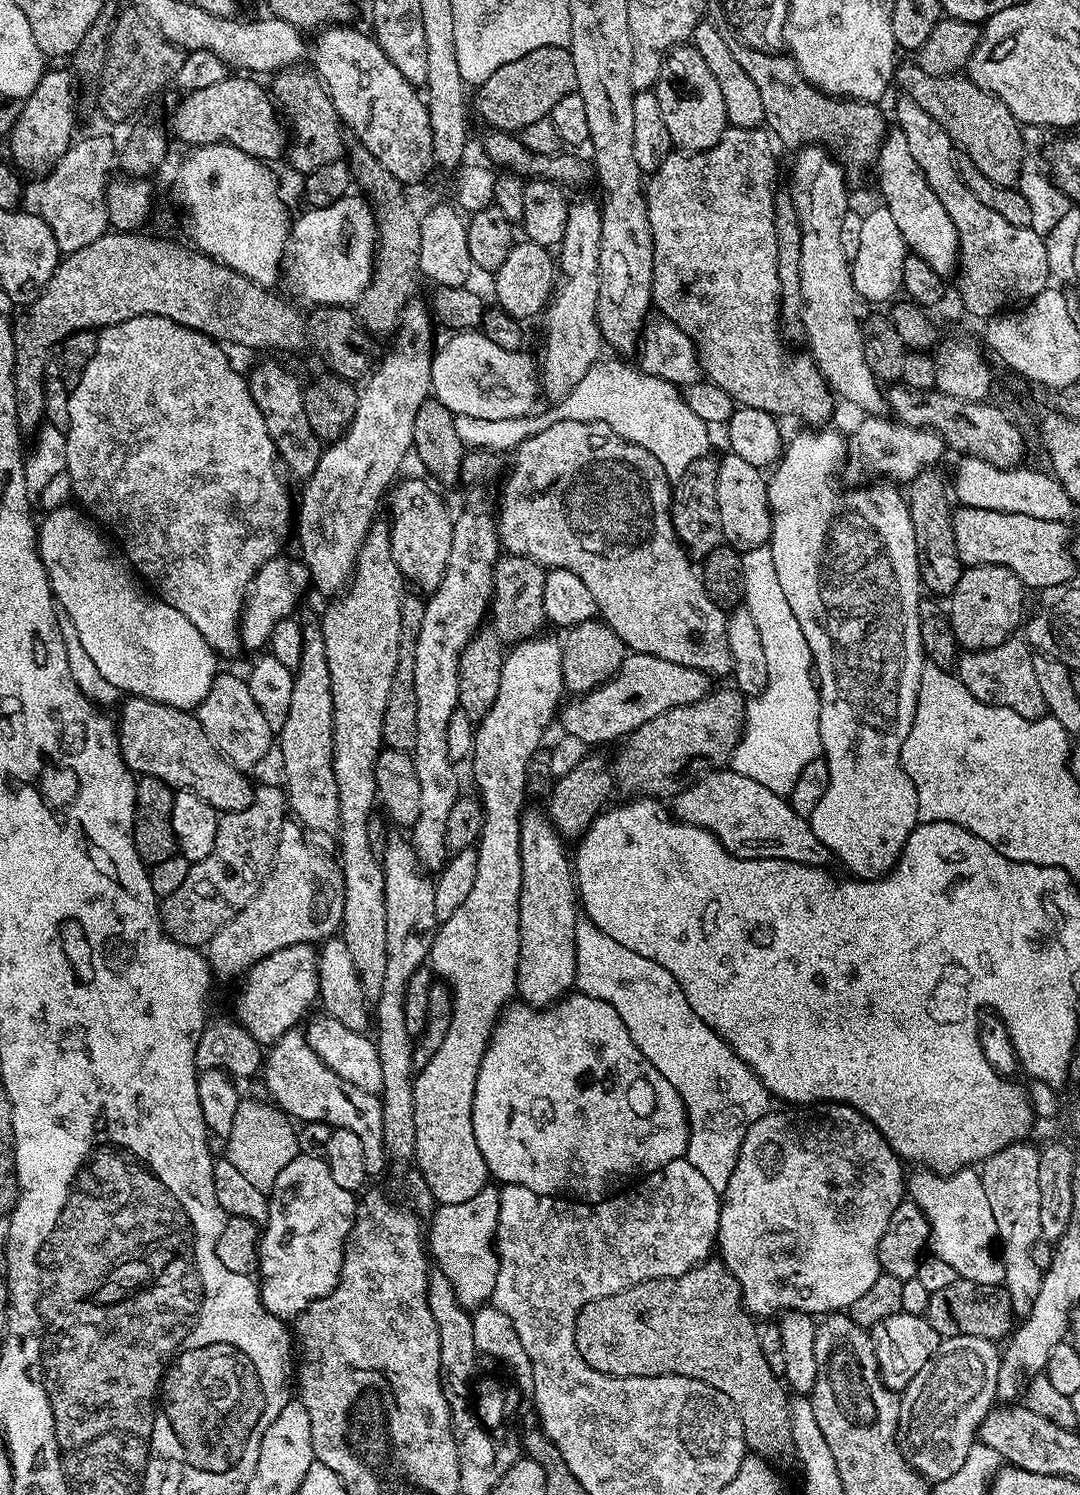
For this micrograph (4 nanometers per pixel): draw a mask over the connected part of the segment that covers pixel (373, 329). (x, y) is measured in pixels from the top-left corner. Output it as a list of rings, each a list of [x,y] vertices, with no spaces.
[[[356,142],[353,145],[346,159],[352,169],[355,187],[370,197],[378,213],[378,239],[372,277],[366,290],[356,301],[354,311],[356,319],[373,337],[391,337],[400,327],[400,316],[404,313],[404,307],[410,303],[411,296],[408,295],[415,290],[416,278],[421,275],[419,268],[422,246],[422,237],[419,234],[421,217],[408,205],[408,200],[404,197],[405,185],[401,184],[398,178],[394,178],[394,174],[390,174],[390,170],[386,170],[386,166],[382,166],[382,162],[378,162],[378,158],[374,158],[374,154],[370,154],[370,150],[366,150],[364,144]]]

